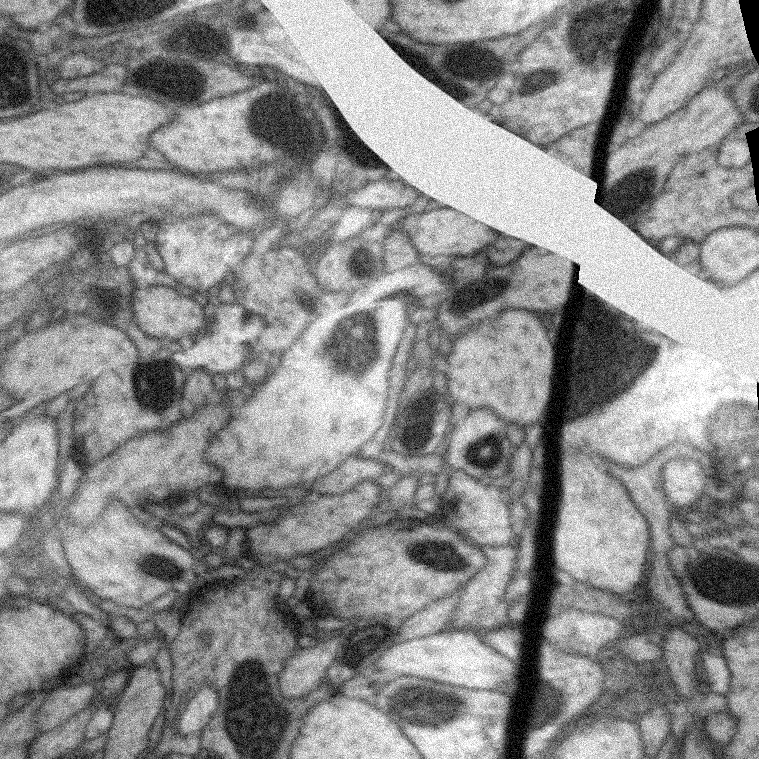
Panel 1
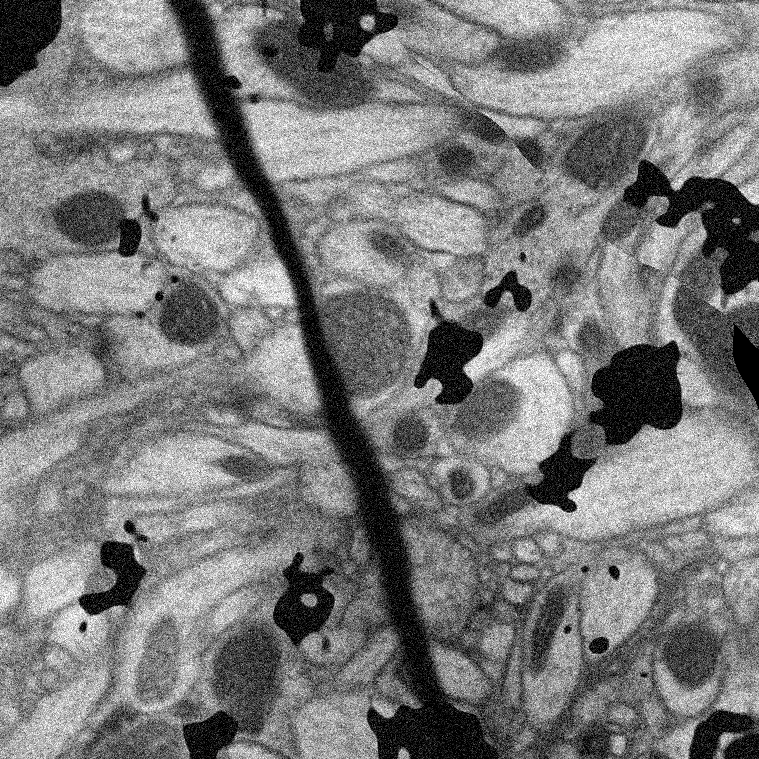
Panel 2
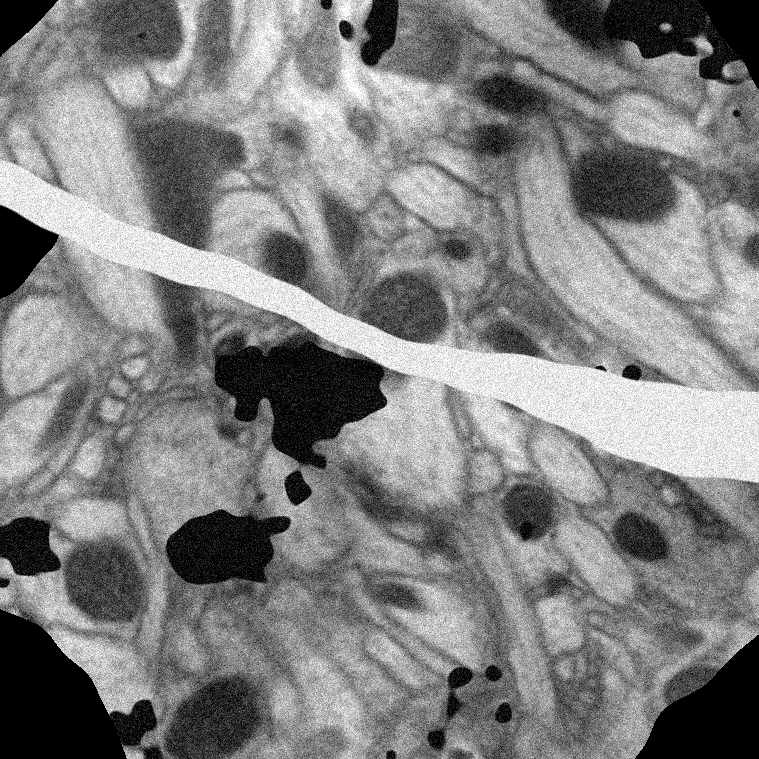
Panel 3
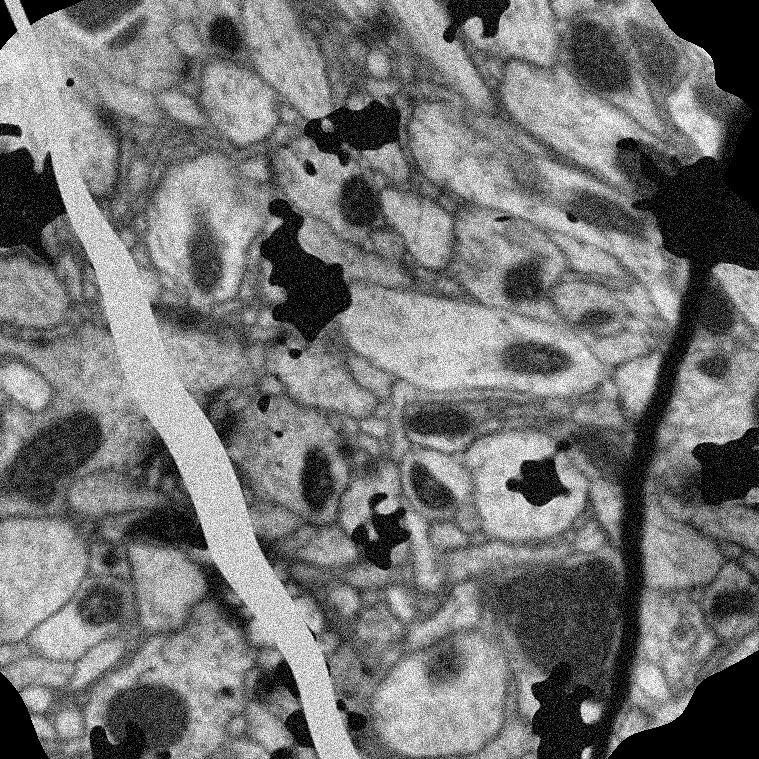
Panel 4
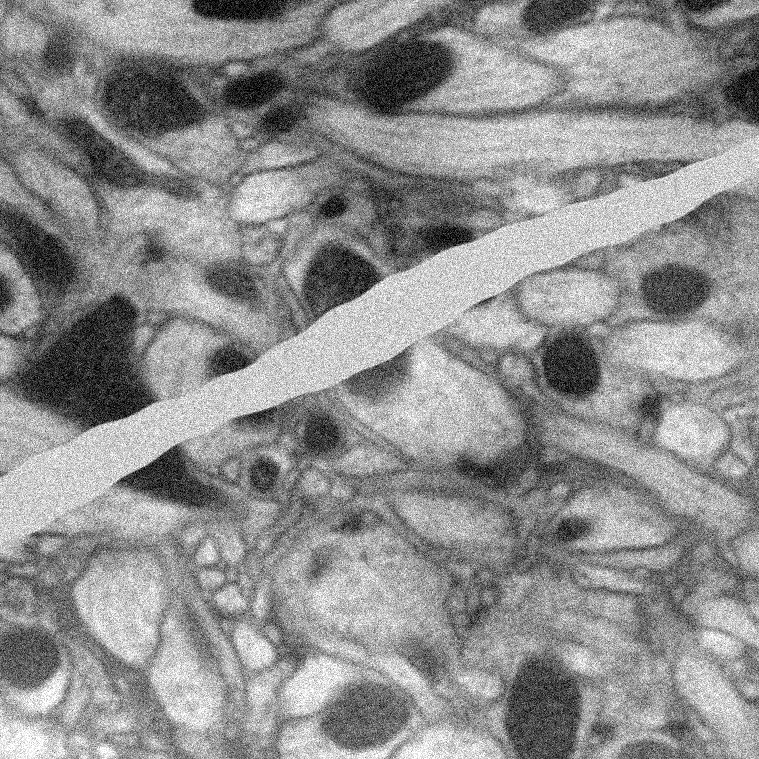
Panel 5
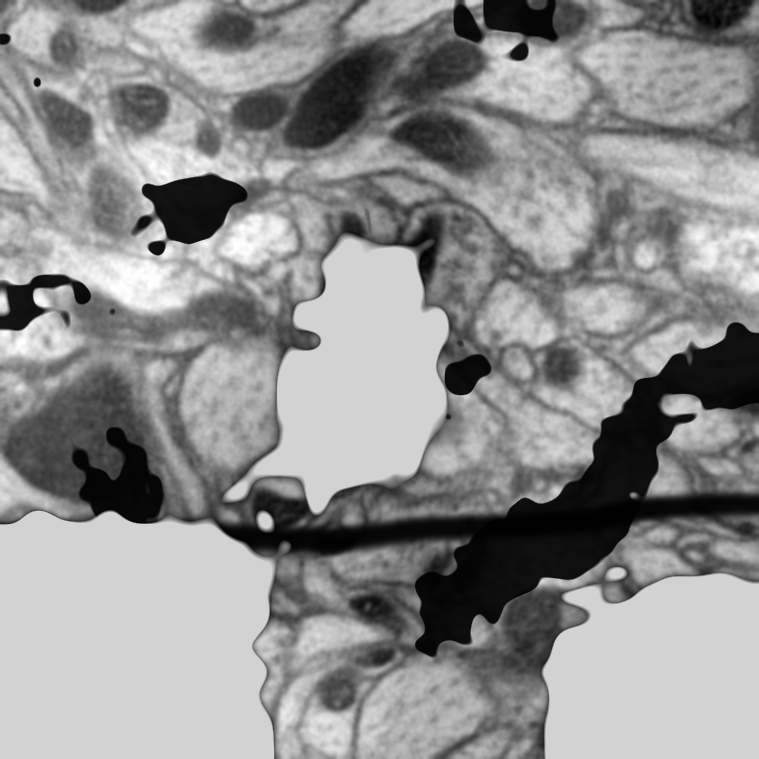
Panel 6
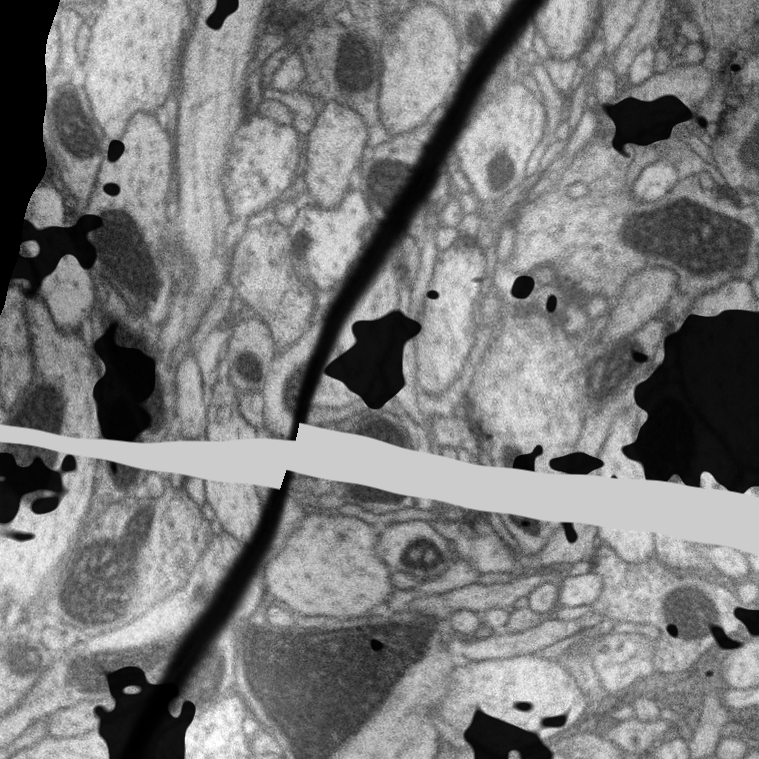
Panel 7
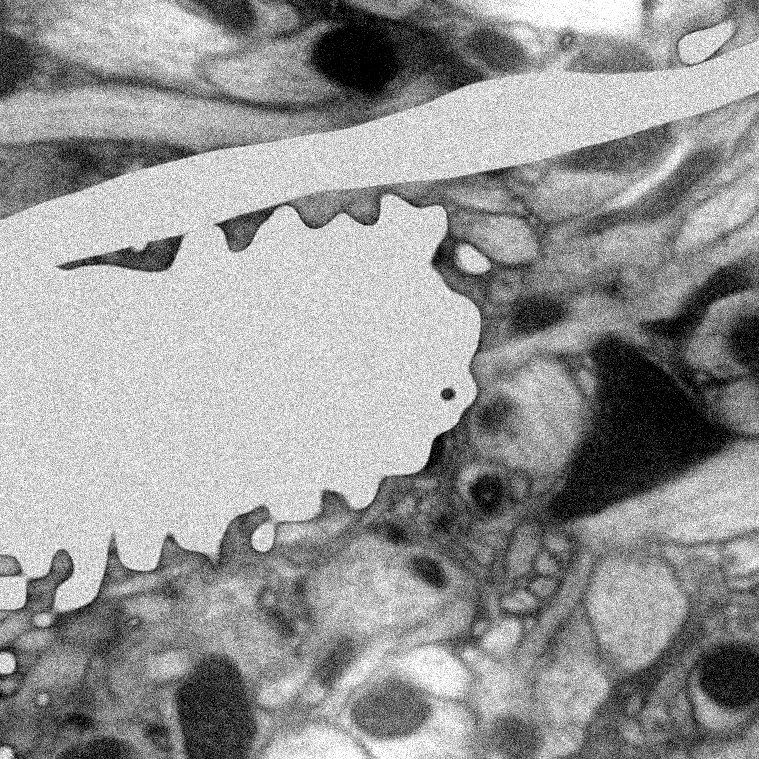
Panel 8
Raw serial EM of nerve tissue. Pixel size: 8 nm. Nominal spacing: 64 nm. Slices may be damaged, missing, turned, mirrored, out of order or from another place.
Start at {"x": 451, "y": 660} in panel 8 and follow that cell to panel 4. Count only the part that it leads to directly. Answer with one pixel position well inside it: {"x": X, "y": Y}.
{"x": 172, "y": 594}

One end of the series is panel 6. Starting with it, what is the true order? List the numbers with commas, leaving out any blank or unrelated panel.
6, 4, 1, 7, 8, 5, 3, 2

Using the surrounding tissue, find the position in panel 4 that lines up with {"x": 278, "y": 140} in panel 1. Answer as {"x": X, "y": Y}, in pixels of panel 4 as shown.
{"x": 644, "y": 191}

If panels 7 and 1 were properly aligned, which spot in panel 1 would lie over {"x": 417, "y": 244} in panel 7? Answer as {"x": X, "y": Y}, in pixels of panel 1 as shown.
{"x": 243, "y": 507}

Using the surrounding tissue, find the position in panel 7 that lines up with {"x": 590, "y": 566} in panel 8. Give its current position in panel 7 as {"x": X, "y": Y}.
{"x": 489, "y": 659}

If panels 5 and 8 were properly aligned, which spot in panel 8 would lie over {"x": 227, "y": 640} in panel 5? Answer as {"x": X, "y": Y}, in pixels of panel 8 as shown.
{"x": 528, "y": 636}

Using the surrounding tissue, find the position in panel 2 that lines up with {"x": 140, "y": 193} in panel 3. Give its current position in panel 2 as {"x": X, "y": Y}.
{"x": 631, "y": 455}

